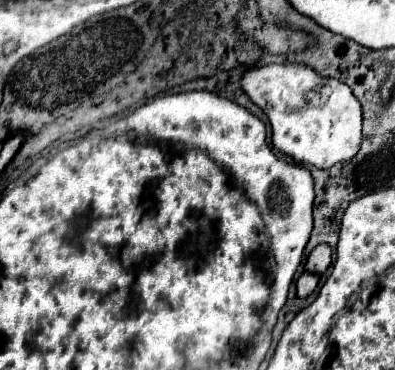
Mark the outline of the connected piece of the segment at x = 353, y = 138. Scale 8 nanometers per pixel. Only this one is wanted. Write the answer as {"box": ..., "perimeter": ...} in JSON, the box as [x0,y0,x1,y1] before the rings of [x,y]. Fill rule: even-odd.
{"box":[240,64,362,168],"perimeter":[[[266,64],[246,70],[240,86],[268,116],[272,144],[282,154],[316,168],[332,168],[358,154],[362,108],[344,82],[324,78],[306,64]]]}

